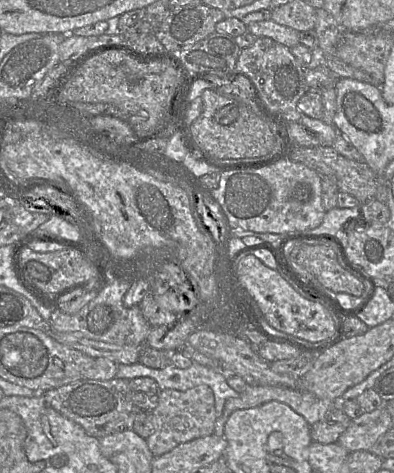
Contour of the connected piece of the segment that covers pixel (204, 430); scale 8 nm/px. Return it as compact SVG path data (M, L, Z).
M207 385L195 386L184 392L174 389L159 390L158 405L151 413L154 432L146 441L154 457L168 453L179 444L213 435L218 417L213 392Z

